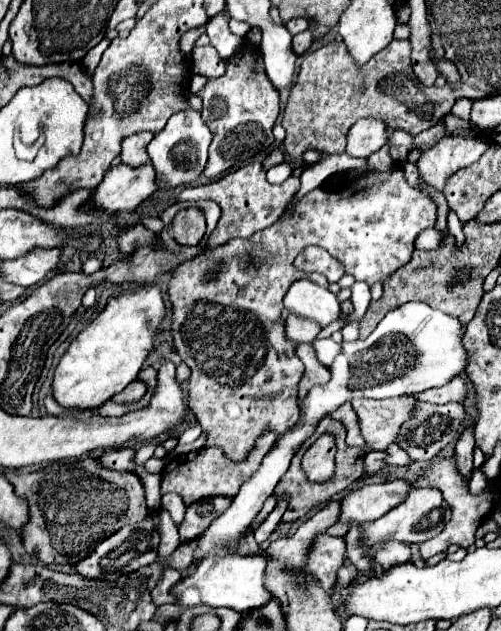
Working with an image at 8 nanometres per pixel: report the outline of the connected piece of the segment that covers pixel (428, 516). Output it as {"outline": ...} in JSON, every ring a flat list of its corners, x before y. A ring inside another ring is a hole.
{"outline":[[411,489,407,491,405,499,389,513,385,513,381,519,361,525,361,541,367,547,373,547,389,539,397,539,403,543,421,543,425,539,439,535,445,523,449,521,449,515,451,515,449,505,441,499,441,493,437,489]]}

